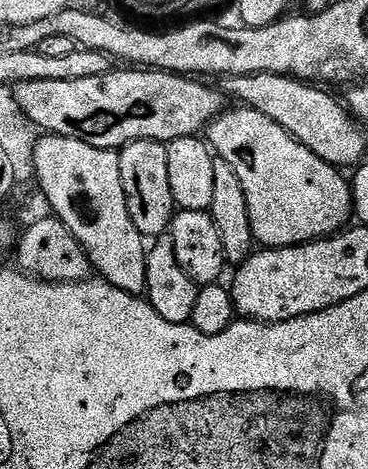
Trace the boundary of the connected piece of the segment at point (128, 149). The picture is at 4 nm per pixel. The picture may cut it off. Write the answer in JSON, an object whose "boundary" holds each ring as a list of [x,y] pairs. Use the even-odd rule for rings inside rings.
{"boundary":[[[133,141],[120,150],[120,175],[124,179],[124,195],[128,199],[128,215],[147,239],[157,239],[169,230],[176,206],[172,187],[168,184],[168,155],[161,141]]]}

